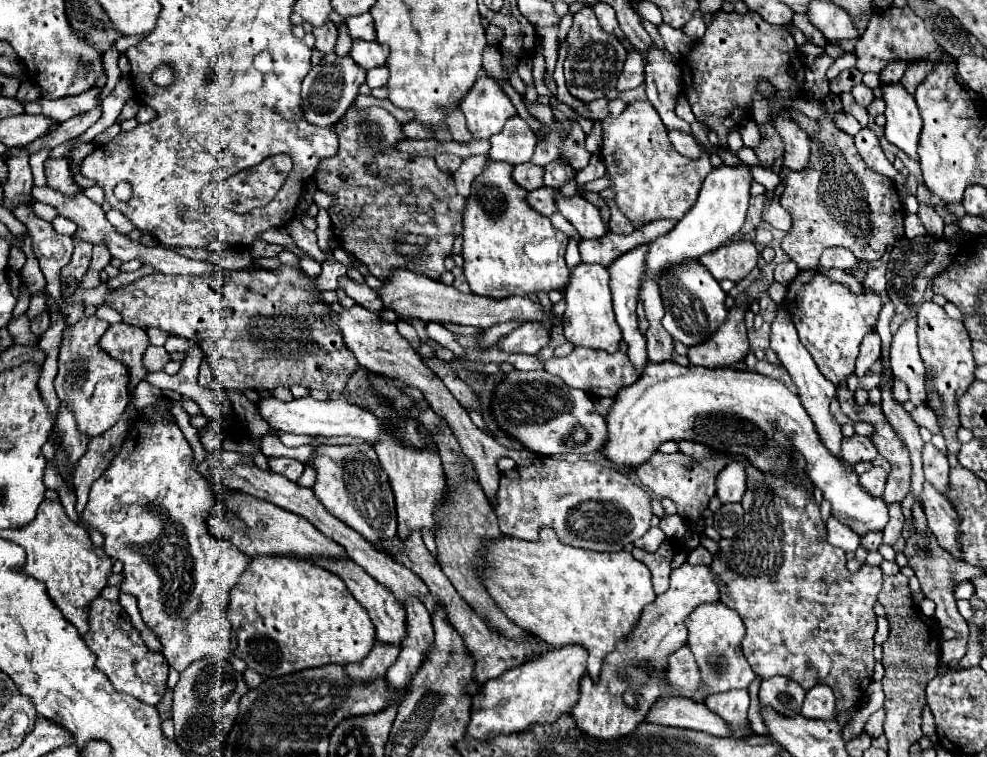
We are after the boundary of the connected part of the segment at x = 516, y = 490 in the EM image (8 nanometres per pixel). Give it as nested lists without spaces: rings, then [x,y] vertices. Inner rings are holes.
[[[537,457],[529,467],[501,473],[495,515],[503,535],[535,541],[541,527],[553,527],[557,537],[591,551],[621,551],[651,527],[651,497],[623,473],[593,461],[561,461]]]

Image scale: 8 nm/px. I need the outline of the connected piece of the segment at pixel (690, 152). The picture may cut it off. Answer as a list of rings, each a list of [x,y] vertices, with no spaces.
[[[669,131],[669,139],[671,139],[673,147],[675,147],[681,155],[685,155],[685,157],[689,157],[689,159],[693,159],[693,161],[695,161],[697,157],[701,157],[701,155],[703,155],[703,151],[699,149],[699,145],[697,145],[695,137],[693,137],[693,135],[689,135],[689,133]]]

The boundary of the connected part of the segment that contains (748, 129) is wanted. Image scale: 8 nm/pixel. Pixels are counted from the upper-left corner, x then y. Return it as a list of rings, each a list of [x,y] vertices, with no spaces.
[[[749,119],[743,127],[741,127],[741,135],[743,135],[743,143],[751,149],[755,149],[761,143],[761,135],[759,135],[759,127]]]

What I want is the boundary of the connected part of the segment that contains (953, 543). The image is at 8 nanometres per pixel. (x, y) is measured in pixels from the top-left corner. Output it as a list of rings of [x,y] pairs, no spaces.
[[[925,481],[925,489],[921,491],[921,505],[925,505],[927,525],[937,537],[939,545],[953,557],[961,559],[957,545],[957,527],[959,527],[957,511],[945,497],[941,497],[941,493],[937,493],[937,489],[929,485],[929,481]]]

